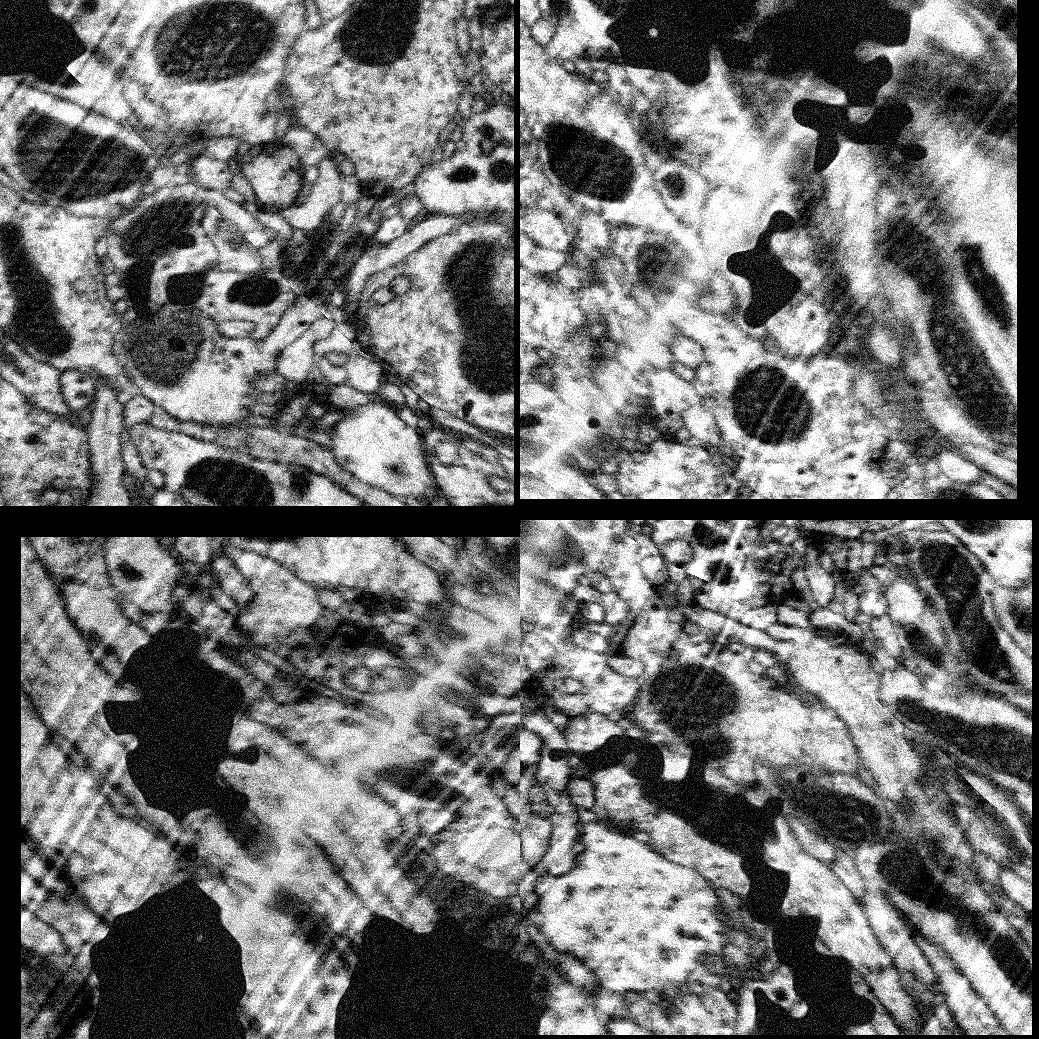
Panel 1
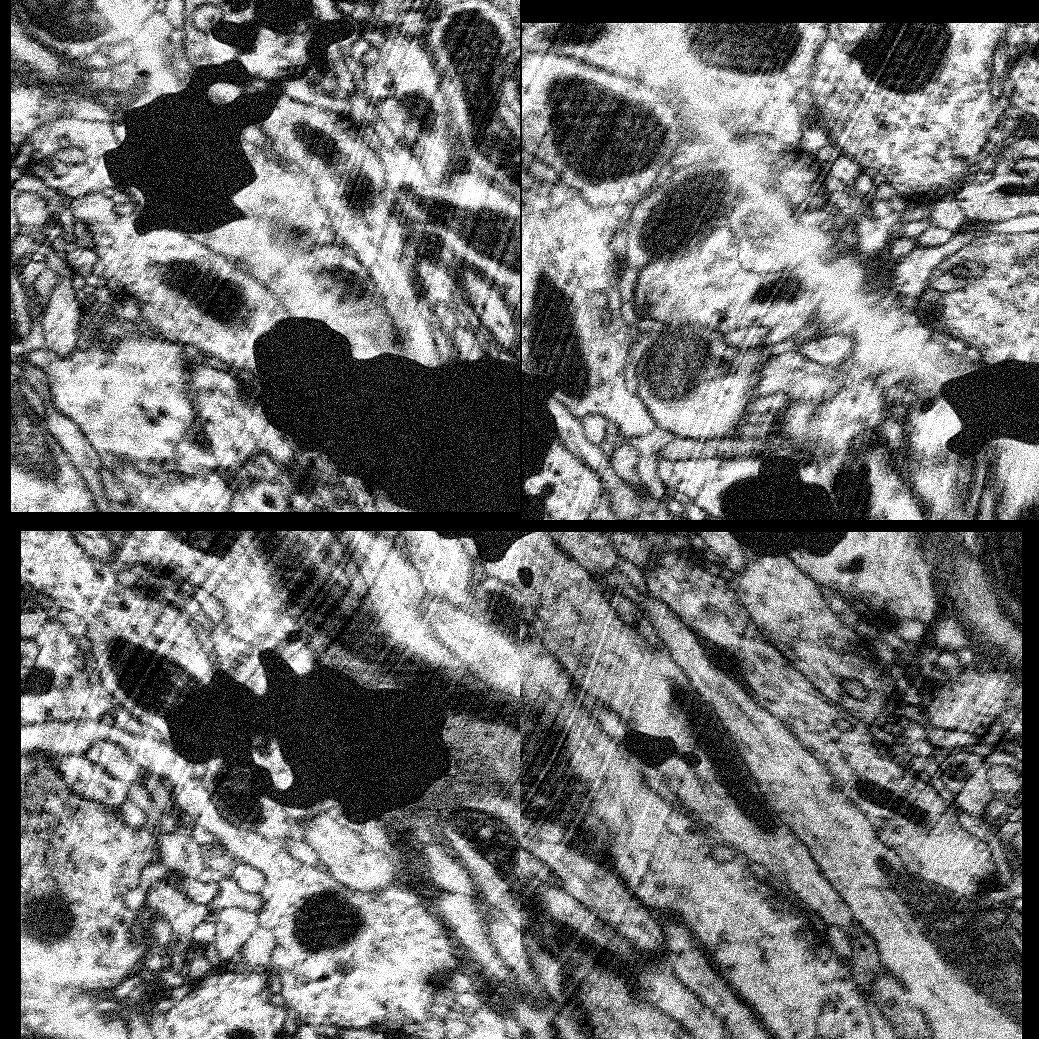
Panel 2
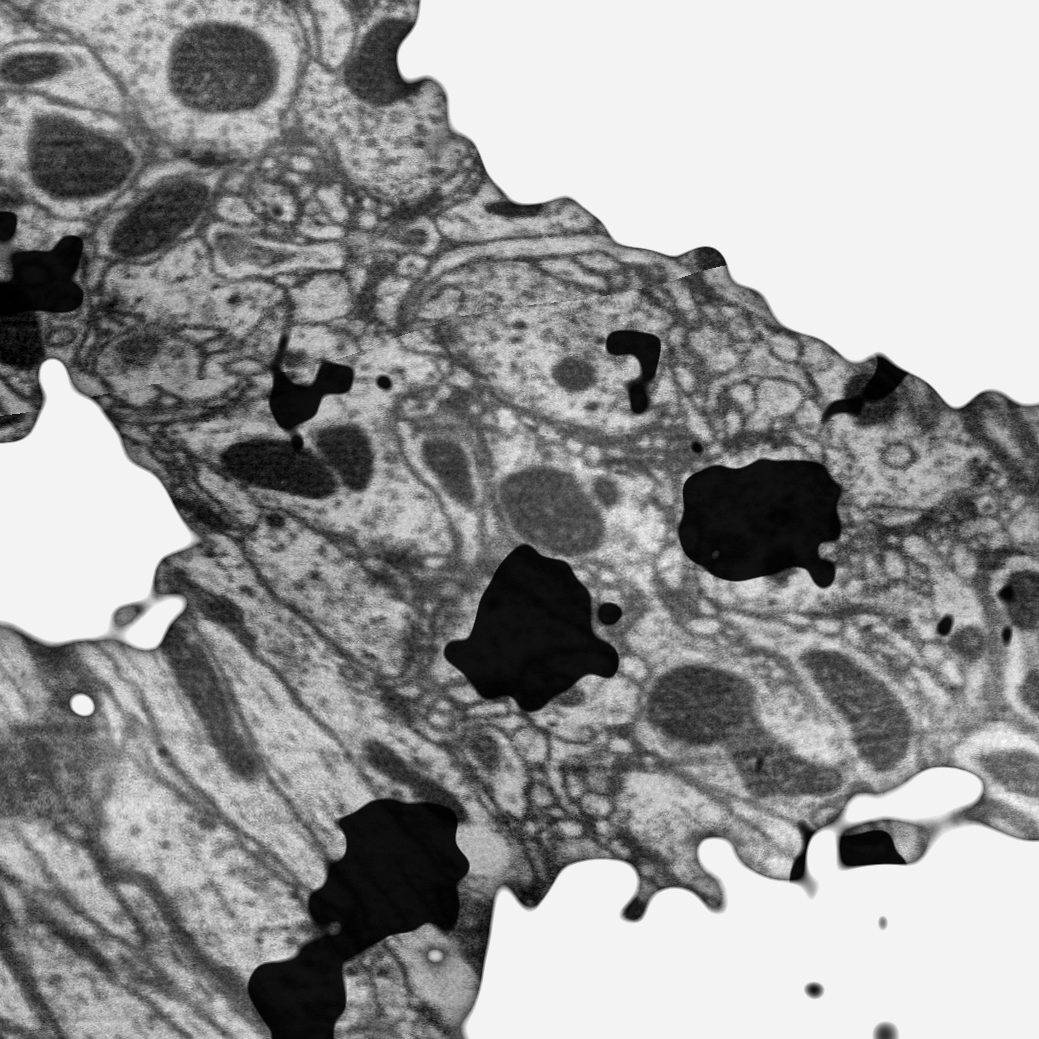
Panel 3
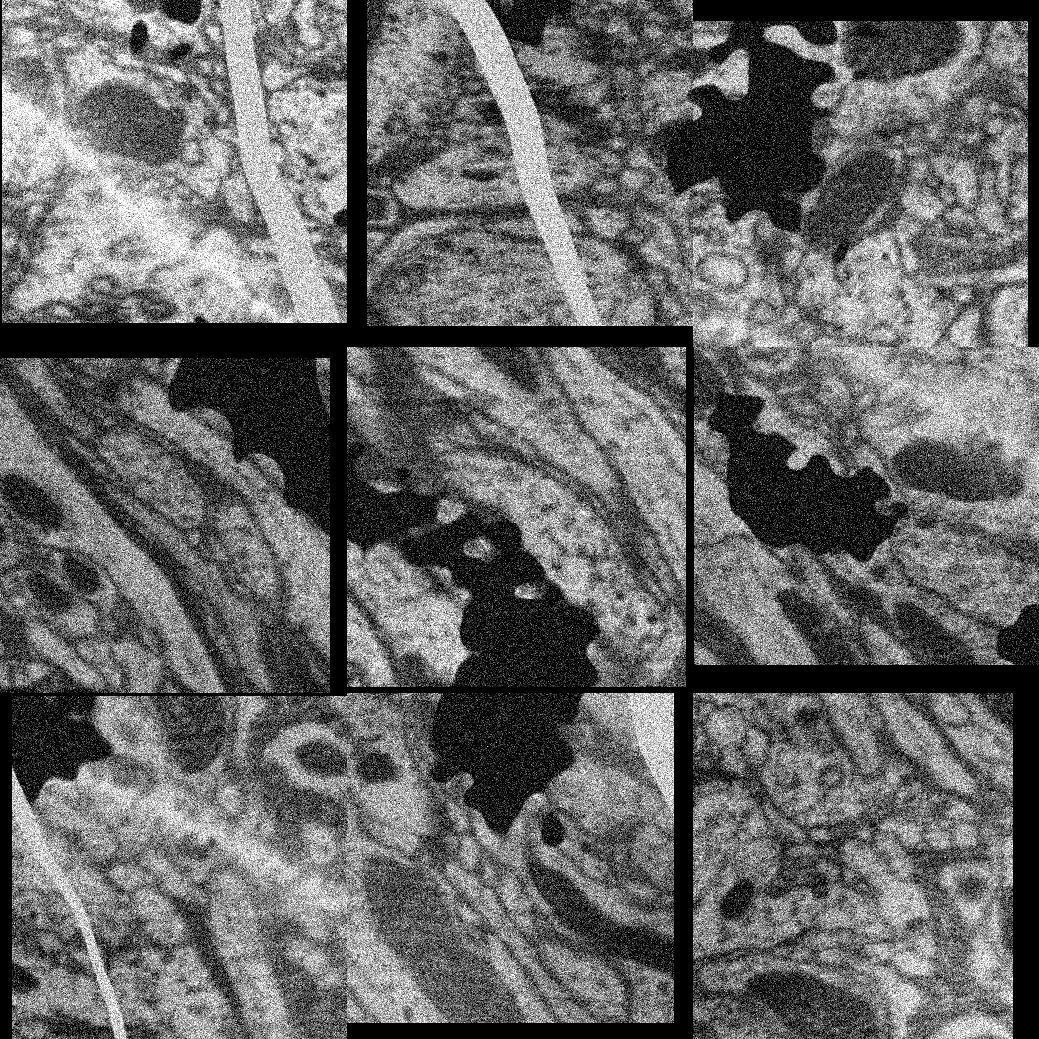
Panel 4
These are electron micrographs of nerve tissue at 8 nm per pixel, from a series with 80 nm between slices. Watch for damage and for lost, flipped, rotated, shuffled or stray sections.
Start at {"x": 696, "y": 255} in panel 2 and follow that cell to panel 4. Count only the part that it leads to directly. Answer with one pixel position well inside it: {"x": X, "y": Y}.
{"x": 877, "y": 299}

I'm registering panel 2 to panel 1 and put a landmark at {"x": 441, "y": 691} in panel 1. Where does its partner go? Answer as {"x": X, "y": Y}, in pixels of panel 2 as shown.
{"x": 902, "y": 727}

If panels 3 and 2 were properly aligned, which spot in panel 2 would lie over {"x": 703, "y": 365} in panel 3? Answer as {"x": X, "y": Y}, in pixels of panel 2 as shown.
{"x": 173, "y": 900}

